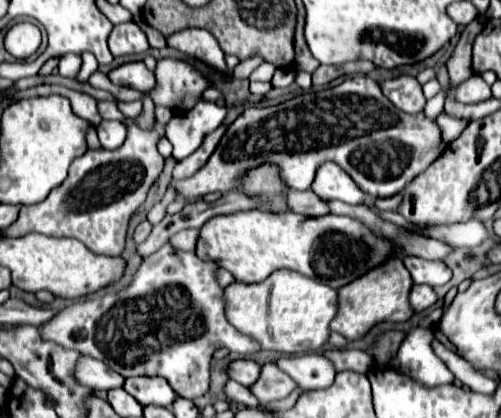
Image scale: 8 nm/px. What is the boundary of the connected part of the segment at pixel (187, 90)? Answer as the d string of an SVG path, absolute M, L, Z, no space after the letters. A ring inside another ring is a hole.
M171 58L157 62L155 78L159 88L149 92L153 102L157 106L167 106L173 112L185 112L187 108L193 108L201 92L207 88L207 80L197 70Z

